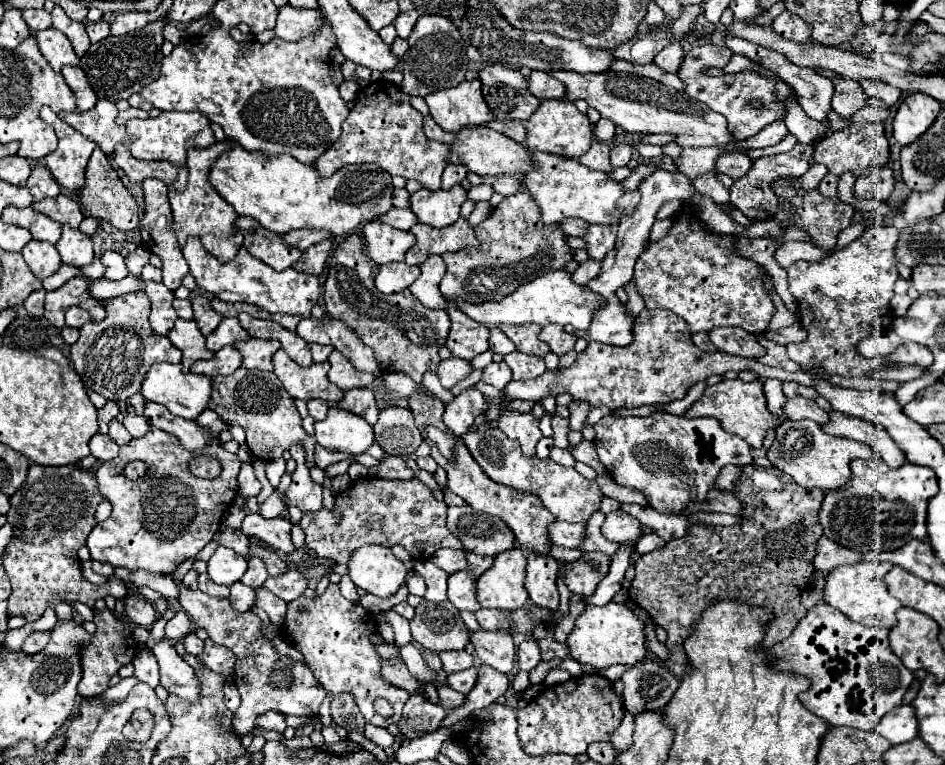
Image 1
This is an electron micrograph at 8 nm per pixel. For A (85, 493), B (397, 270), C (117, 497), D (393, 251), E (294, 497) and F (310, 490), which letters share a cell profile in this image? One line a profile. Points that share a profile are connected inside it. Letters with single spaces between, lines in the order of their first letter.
A
B
C
D
E F

